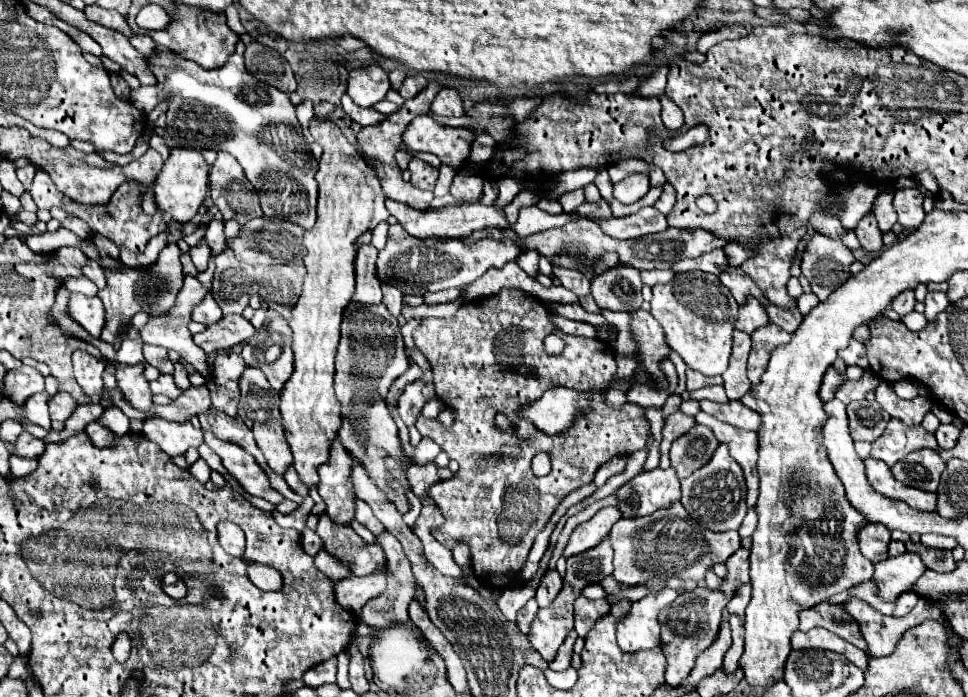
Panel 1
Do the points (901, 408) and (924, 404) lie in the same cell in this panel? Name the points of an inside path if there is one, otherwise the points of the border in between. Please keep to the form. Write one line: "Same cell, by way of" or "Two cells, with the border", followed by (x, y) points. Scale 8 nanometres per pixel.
Same cell, by way of (914, 412)

